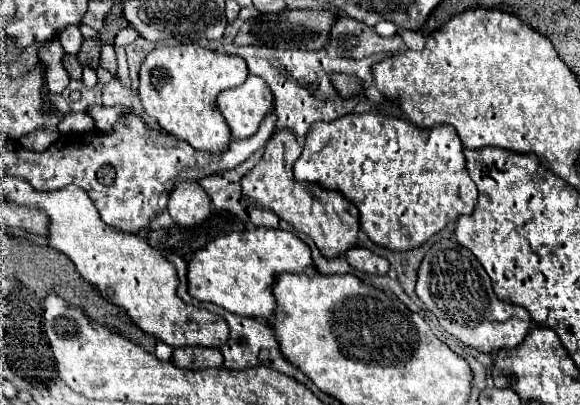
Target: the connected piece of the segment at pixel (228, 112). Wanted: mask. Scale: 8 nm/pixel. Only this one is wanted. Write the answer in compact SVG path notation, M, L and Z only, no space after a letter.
M250 75L240 87L222 91L218 95L218 109L232 129L234 139L252 137L272 107L274 95L268 83L254 75Z

